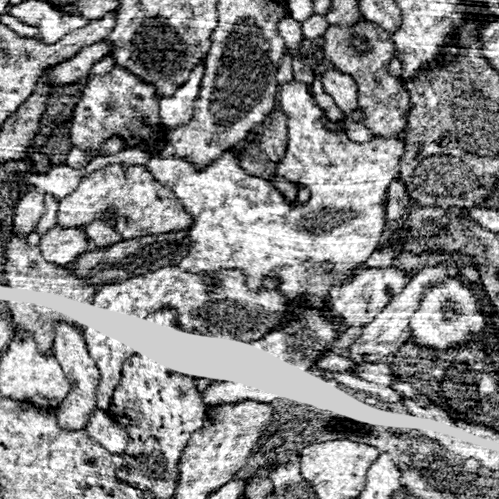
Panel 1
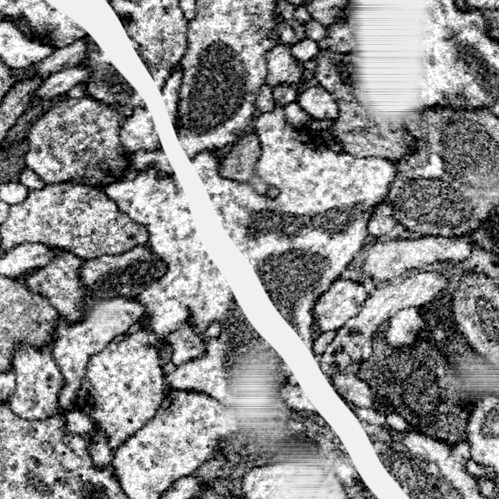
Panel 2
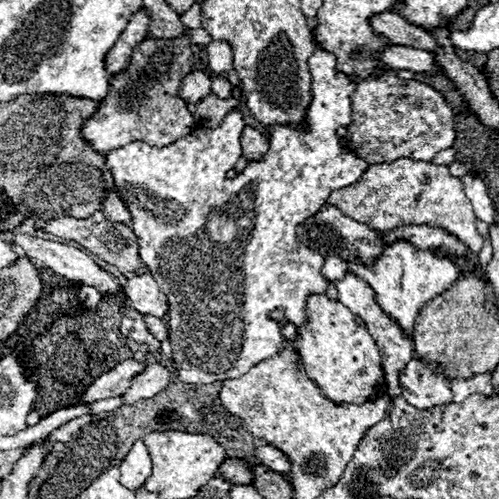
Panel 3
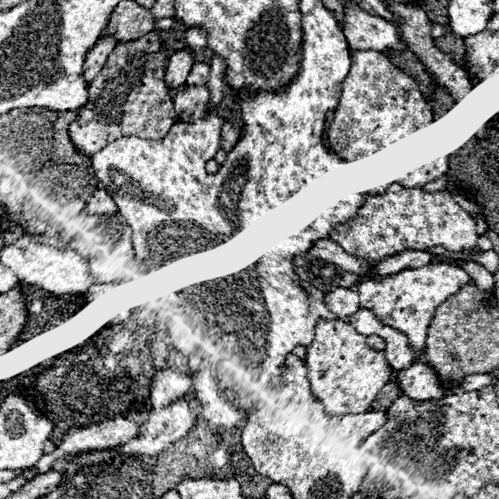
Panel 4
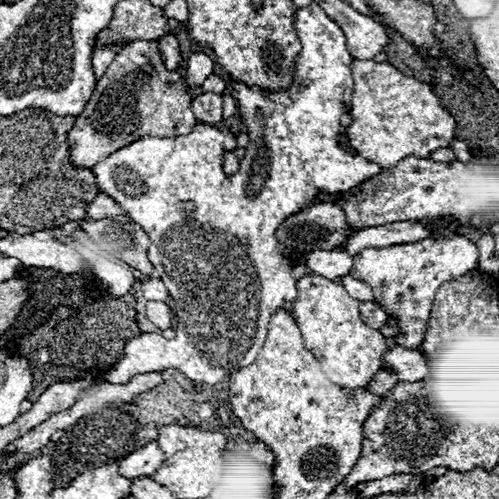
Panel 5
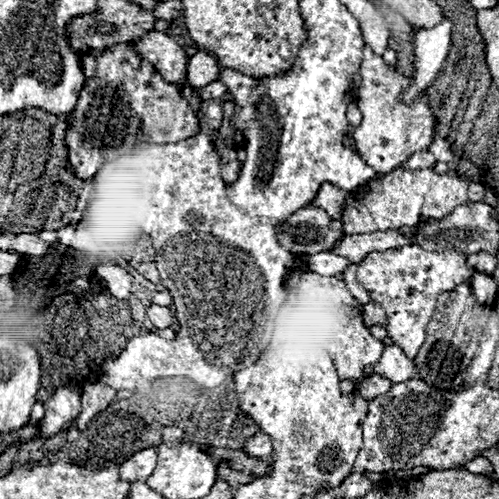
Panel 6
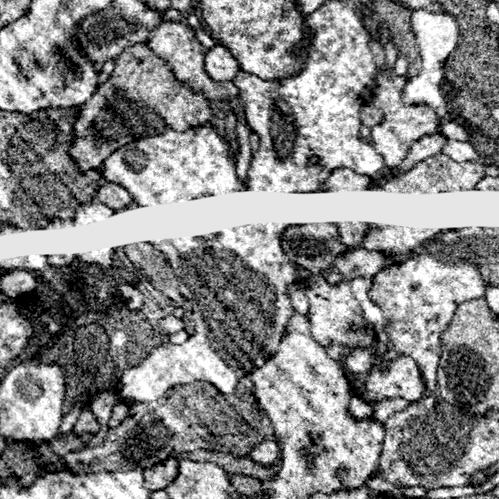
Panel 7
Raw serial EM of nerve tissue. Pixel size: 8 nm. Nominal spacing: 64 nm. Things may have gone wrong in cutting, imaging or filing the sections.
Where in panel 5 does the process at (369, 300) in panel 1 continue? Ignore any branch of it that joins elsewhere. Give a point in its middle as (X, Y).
(154, 290)

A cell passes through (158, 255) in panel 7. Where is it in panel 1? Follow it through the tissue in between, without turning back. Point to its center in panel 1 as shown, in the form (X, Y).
(491, 220)

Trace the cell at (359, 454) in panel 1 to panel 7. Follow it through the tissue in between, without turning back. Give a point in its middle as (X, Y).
(198, 486)

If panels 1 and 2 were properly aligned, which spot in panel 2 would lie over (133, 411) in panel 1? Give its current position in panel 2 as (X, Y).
(88, 398)

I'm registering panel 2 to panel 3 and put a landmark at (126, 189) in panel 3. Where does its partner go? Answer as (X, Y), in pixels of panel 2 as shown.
(382, 202)

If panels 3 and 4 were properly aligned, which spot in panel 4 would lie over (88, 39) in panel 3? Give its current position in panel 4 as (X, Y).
(74, 50)

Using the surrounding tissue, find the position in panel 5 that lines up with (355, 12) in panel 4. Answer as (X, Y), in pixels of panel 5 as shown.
(355, 22)

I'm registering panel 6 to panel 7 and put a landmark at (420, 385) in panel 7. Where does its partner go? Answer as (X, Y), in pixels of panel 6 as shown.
(398, 370)

